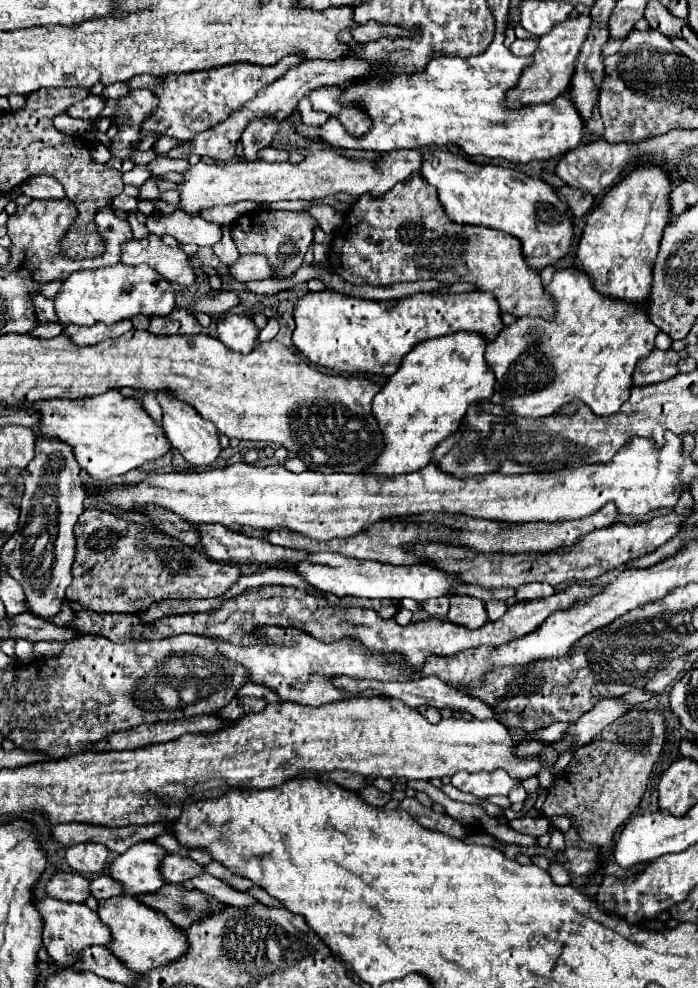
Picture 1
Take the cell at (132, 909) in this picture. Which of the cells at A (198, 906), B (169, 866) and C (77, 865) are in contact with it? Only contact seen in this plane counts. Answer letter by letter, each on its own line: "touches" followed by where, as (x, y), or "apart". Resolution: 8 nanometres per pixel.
A: touches (159, 913)
B: apart
C: apart

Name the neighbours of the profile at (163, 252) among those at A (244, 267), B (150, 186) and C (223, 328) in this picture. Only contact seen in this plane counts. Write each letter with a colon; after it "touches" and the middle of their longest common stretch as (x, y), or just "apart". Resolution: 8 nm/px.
A: apart
B: apart
C: apart

